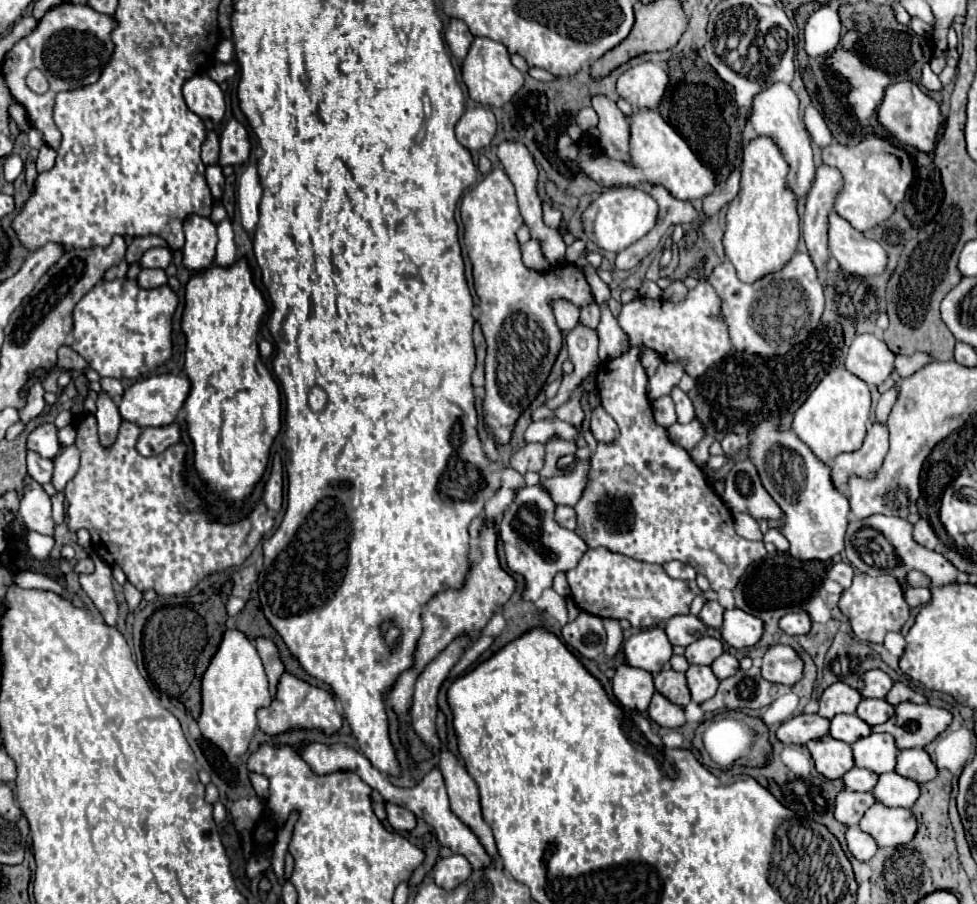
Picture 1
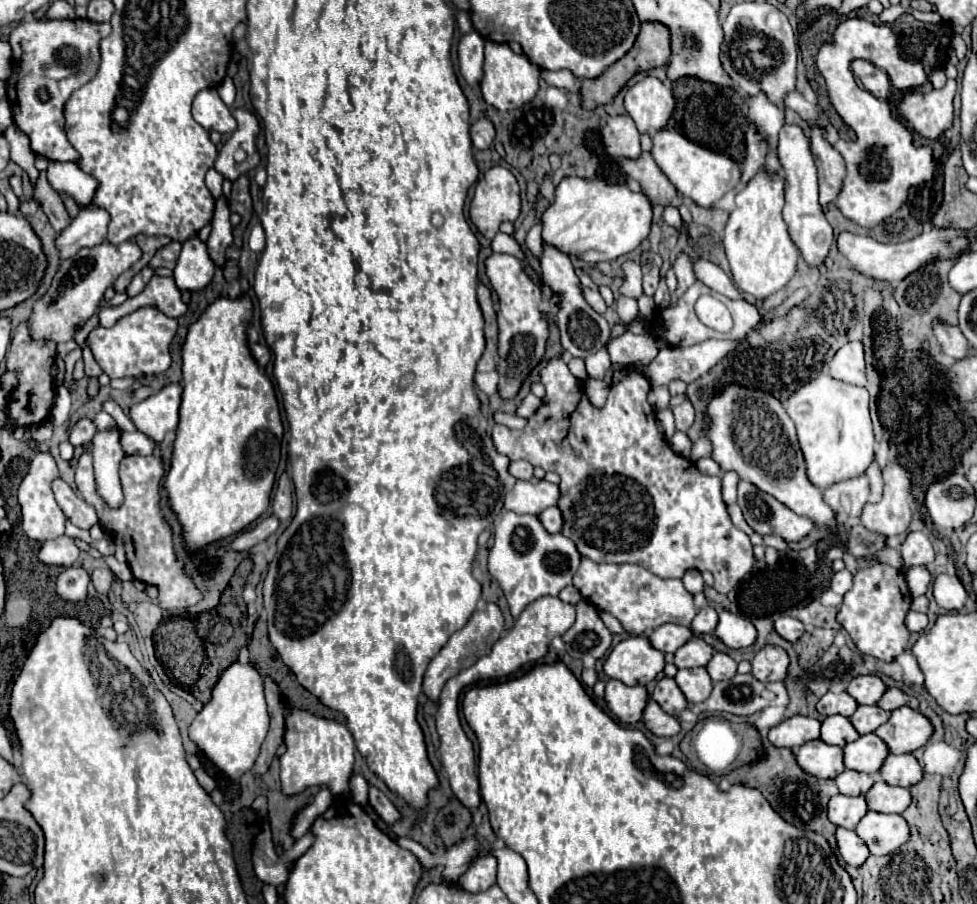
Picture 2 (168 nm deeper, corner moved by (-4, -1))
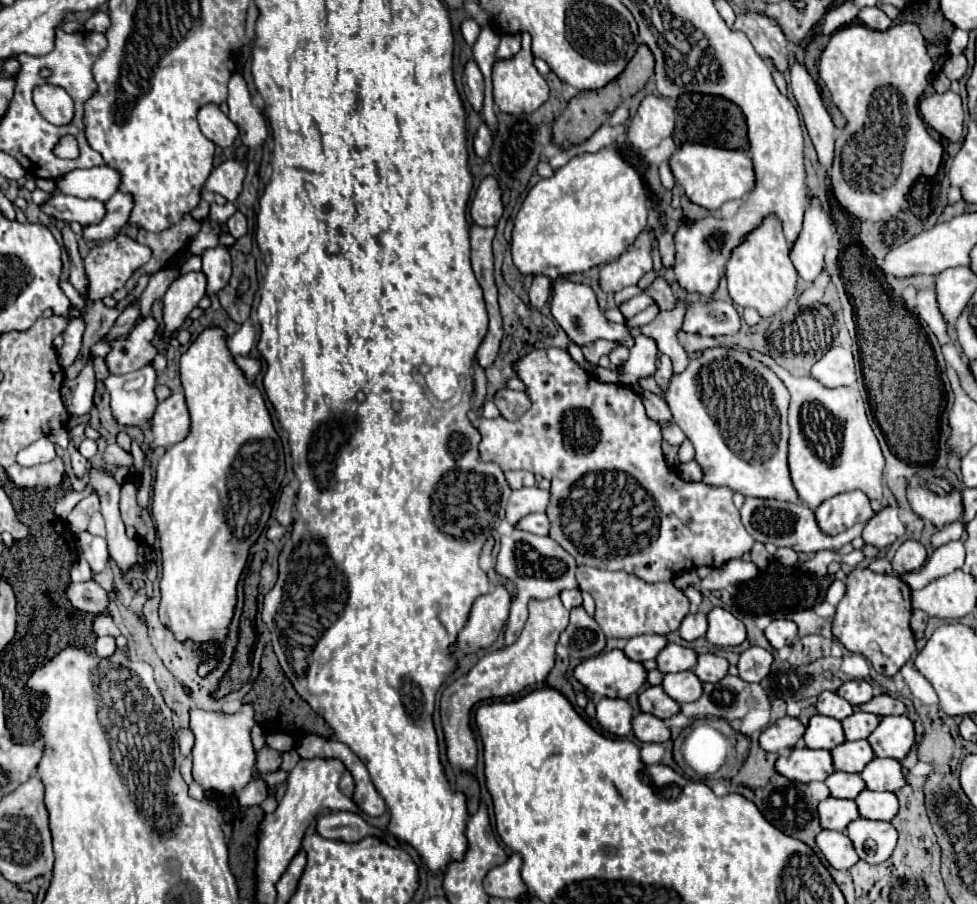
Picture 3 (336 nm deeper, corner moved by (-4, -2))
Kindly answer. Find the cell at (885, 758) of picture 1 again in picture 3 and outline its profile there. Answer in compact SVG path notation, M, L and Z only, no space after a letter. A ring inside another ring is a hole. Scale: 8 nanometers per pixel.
M845 741L831 751L831 757L835 771L861 773L875 755L867 741Z

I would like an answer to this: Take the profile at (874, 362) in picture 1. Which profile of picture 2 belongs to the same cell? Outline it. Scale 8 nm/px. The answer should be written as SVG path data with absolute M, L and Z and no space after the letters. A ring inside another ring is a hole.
M849 342L841 350L837 350L829 364L829 372L833 378L839 378L847 384L867 386L863 342Z

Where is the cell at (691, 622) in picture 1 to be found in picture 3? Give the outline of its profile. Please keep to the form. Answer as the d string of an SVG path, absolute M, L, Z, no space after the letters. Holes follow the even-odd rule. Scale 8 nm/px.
M639 635L631 637L625 641L621 651L625 657L631 661L645 661L645 659L655 659L655 655L667 645L667 639L661 635Z

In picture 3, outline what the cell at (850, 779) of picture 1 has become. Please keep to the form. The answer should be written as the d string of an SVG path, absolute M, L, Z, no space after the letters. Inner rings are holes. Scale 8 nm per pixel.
M833 771L825 779L825 785L829 787L831 797L839 797L839 799L855 799L865 789L865 783L863 779L859 779L859 775L851 775L843 771Z

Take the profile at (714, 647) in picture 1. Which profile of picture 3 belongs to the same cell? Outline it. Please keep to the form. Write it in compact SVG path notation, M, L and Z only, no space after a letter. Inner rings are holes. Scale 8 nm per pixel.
M667 643L663 651L657 655L657 669L661 673L677 673L677 671L687 671L695 667L697 653L689 647L681 647L677 643Z

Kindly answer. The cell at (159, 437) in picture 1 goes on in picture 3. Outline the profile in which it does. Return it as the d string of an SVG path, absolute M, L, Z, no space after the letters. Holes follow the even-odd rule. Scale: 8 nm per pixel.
M117 443L109 445L103 453L103 461L107 467L125 467L125 465L133 465L133 457L131 453L125 453Z

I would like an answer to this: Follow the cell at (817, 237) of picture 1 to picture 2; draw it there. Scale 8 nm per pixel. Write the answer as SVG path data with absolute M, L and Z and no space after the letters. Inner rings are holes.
M821 130L811 132L811 150L819 172L819 204L823 210L827 210L827 204L835 202L841 194L847 166L841 154L823 138Z

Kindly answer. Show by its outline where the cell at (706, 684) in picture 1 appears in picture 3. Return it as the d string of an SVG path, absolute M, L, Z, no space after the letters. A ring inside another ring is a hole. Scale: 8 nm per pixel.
M693 671L669 673L669 675L663 677L661 687L677 703L691 703L691 701L699 699L699 695L703 693L701 681L695 679L695 673Z

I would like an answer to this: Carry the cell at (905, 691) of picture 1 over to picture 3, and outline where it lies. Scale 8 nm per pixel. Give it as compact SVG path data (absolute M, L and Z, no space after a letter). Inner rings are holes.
M879 695L879 697L873 697L869 703L865 703L863 707L859 707L861 711L867 711L867 713L873 713L877 717L885 717L885 715L905 715L905 705L891 697L891 695Z

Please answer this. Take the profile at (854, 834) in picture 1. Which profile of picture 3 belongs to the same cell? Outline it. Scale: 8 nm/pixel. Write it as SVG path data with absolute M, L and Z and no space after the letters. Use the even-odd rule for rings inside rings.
M821 831L815 837L815 843L833 869L851 869L859 861L855 849L851 847L851 839L847 839L845 833Z

